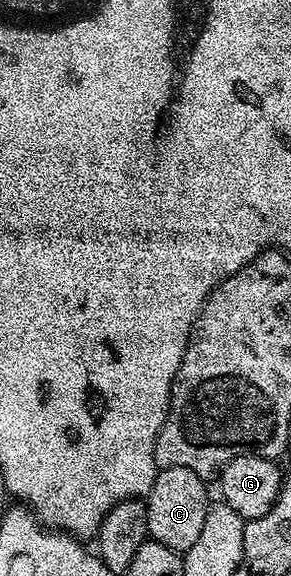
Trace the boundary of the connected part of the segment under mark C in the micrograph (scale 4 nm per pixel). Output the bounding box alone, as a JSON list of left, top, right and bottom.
[148,466,210,554]

